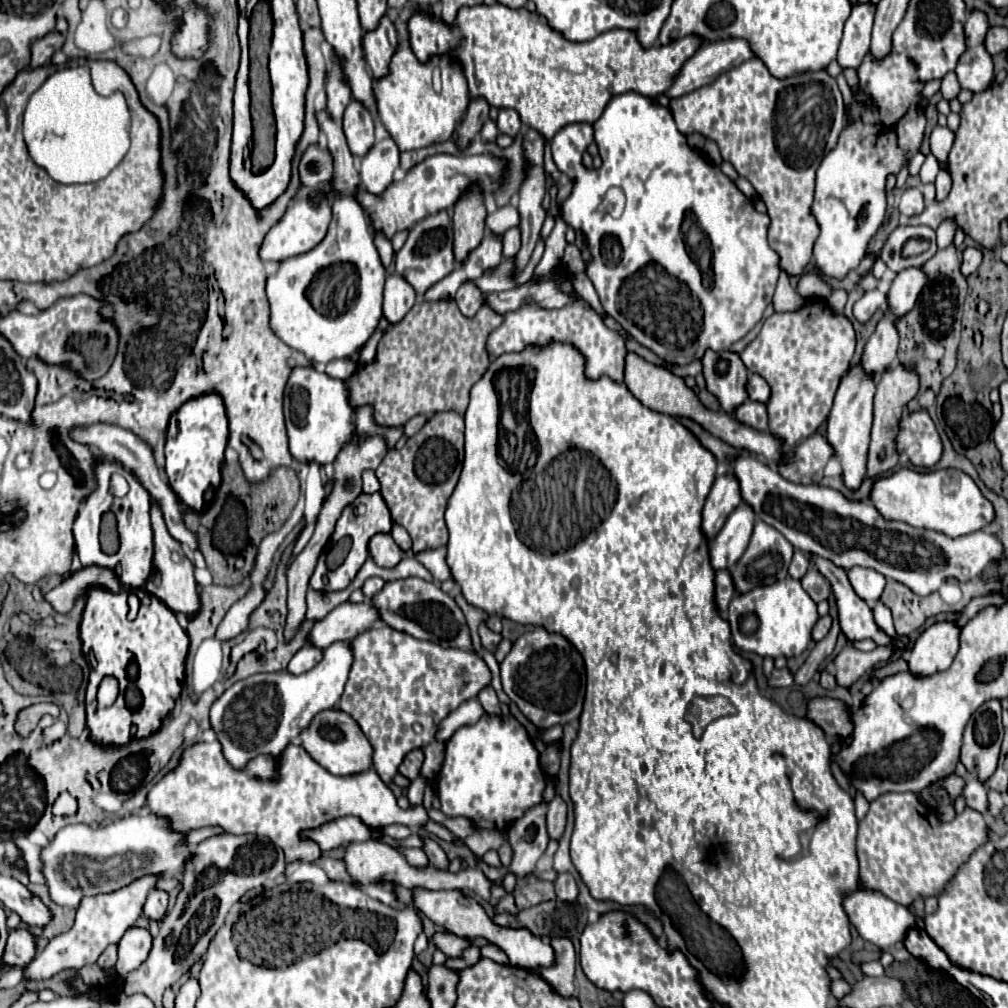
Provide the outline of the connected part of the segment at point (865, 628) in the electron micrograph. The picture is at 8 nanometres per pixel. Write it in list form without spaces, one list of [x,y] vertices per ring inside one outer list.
[[[817,558],[817,568],[831,582],[831,590],[835,594],[839,608],[839,624],[843,634],[849,640],[871,638],[877,646],[889,646],[893,638],[887,636],[877,626],[871,606],[865,600],[859,600],[859,596],[855,596],[855,590],[851,588],[845,570],[823,558]]]

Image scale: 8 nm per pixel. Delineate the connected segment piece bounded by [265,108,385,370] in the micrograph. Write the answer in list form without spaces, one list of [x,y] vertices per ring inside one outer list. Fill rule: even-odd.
[[[329,110],[315,112],[321,130],[329,140],[329,150],[335,156],[335,188],[341,192],[333,202],[333,220],[329,224],[327,236],[309,252],[287,258],[279,264],[277,274],[267,276],[265,292],[271,310],[271,330],[291,348],[299,350],[307,356],[307,360],[319,370],[333,358],[349,358],[355,354],[377,328],[383,306],[383,284],[385,284],[385,268],[381,266],[377,248],[373,244],[373,236],[369,232],[367,216],[359,202],[353,198],[353,190],[359,184],[359,172],[353,166],[353,154],[349,150],[343,126],[335,120]],[[333,264],[349,266],[357,280],[349,290],[309,290],[315,276]]]

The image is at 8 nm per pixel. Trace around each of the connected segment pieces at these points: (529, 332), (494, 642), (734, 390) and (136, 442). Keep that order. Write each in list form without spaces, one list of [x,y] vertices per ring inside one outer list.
[[[581,298],[575,304],[561,310],[543,310],[537,306],[527,306],[517,312],[505,314],[503,324],[495,332],[491,332],[487,340],[487,348],[491,354],[499,356],[503,352],[521,352],[527,344],[547,344],[553,338],[571,342],[585,354],[587,358],[585,374],[589,378],[595,380],[605,374],[615,382],[623,382],[623,366],[625,366],[625,354],[627,354],[625,340],[617,332],[611,332],[601,322],[601,316]]]
[[[485,624],[479,626],[479,636],[481,636],[481,644],[483,644],[483,648],[489,650],[489,652],[495,652],[497,646],[499,646],[499,642],[501,642],[501,638],[503,638],[503,636],[497,634],[497,632],[491,632]]]
[[[705,350],[703,358],[703,376],[707,380],[707,390],[717,396],[721,408],[729,414],[747,400],[745,382],[747,382],[747,368],[737,352],[731,350]]]
[[[95,424],[87,430],[73,430],[71,434],[75,440],[83,440],[85,444],[91,444],[97,452],[101,452],[101,456],[109,458],[109,460],[117,460],[121,462],[141,484],[143,488],[149,492],[149,496],[153,498],[153,502],[159,506],[163,518],[165,518],[165,524],[167,524],[167,530],[169,534],[187,544],[189,550],[197,550],[197,540],[195,540],[195,534],[189,532],[183,524],[183,510],[179,506],[179,500],[175,500],[175,492],[171,492],[169,484],[165,482],[165,478],[161,476],[159,468],[157,468],[157,462],[155,462],[155,456],[153,452],[147,448],[147,444],[143,444],[133,432],[123,432],[123,428],[115,428],[115,426],[109,426],[109,424]]]

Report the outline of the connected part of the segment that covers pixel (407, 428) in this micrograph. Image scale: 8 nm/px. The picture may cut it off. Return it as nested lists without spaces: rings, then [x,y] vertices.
[[[415,416],[415,418],[411,418],[405,426],[403,426],[403,434],[407,436],[407,438],[411,438],[413,434],[417,434],[419,432],[419,428],[425,424],[425,418],[423,416]]]

